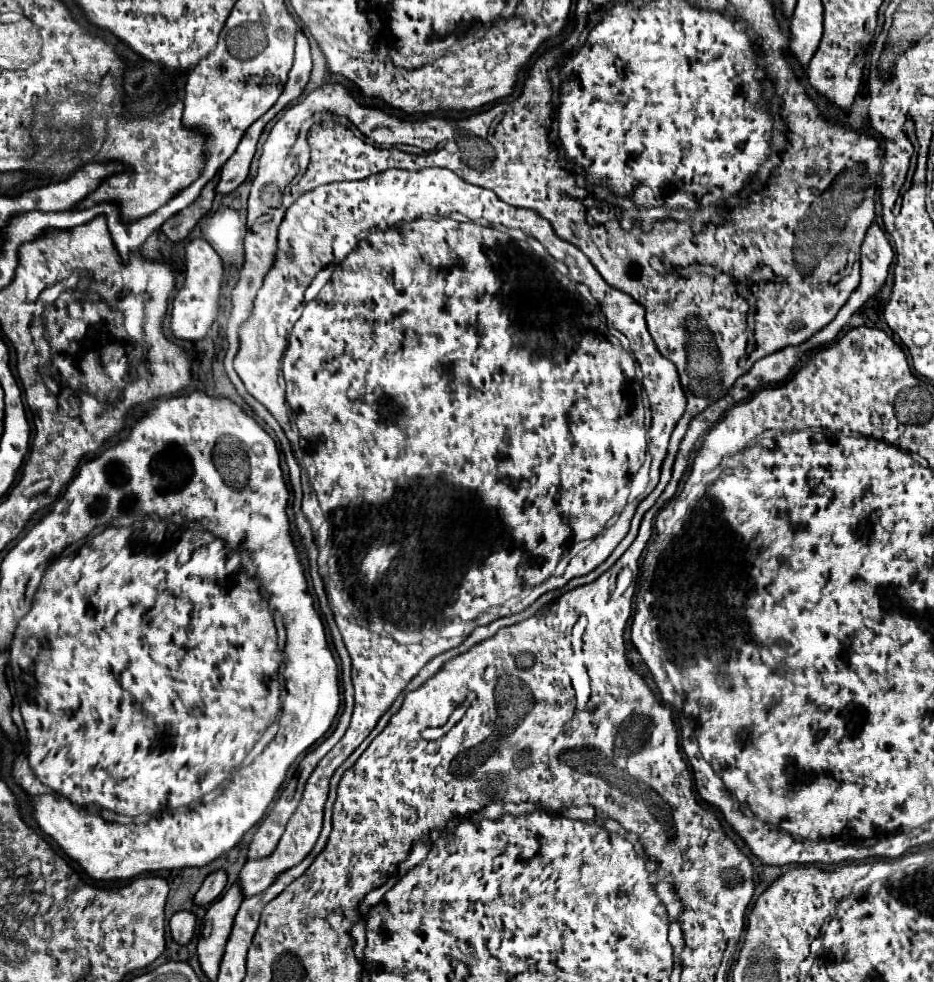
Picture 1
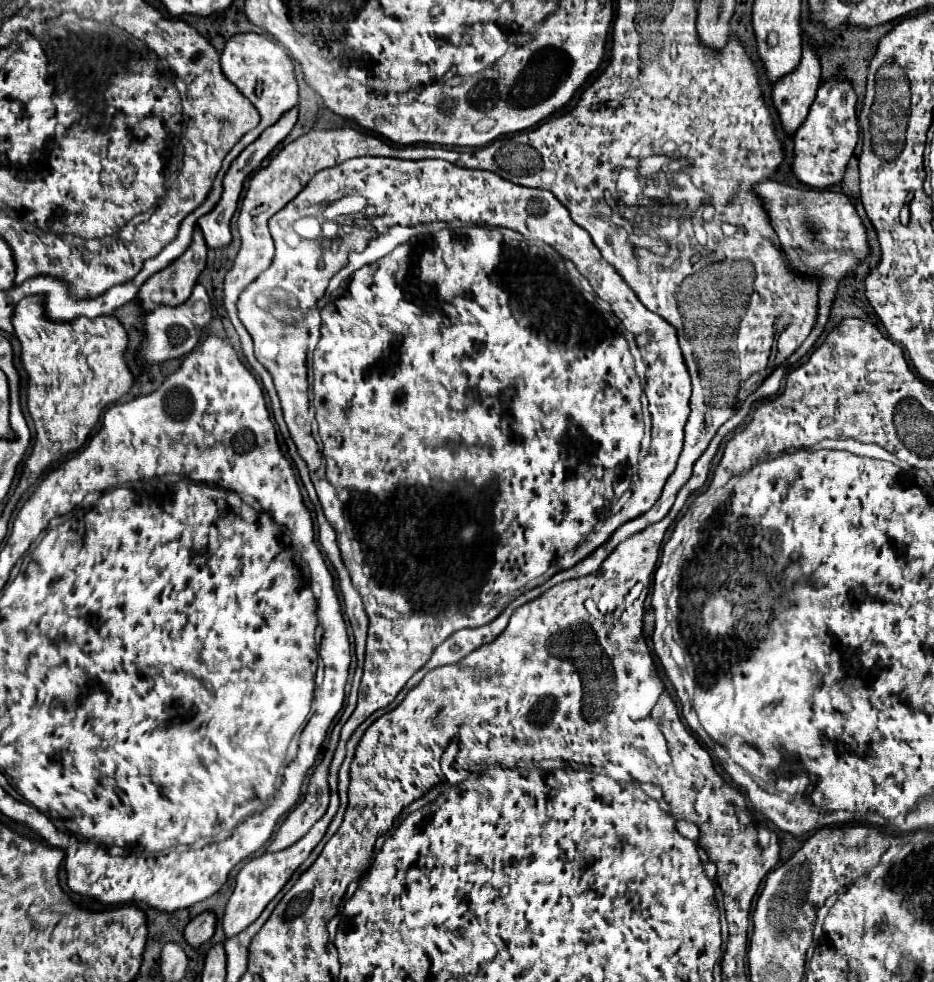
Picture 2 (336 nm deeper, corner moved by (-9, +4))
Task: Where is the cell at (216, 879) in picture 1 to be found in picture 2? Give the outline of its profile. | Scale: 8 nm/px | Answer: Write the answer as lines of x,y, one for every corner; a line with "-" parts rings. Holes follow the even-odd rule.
205,911
197,917
193,917
185,927
185,941
193,947
203,945
205,941
209,941
213,937
215,925
217,925
217,915
213,911

